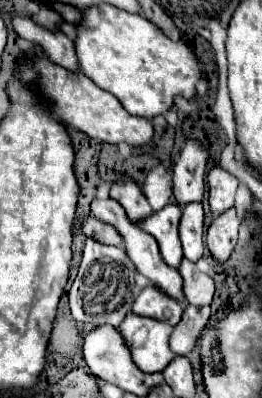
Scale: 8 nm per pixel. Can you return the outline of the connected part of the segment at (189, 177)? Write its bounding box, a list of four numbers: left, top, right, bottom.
[173,139,209,207]

